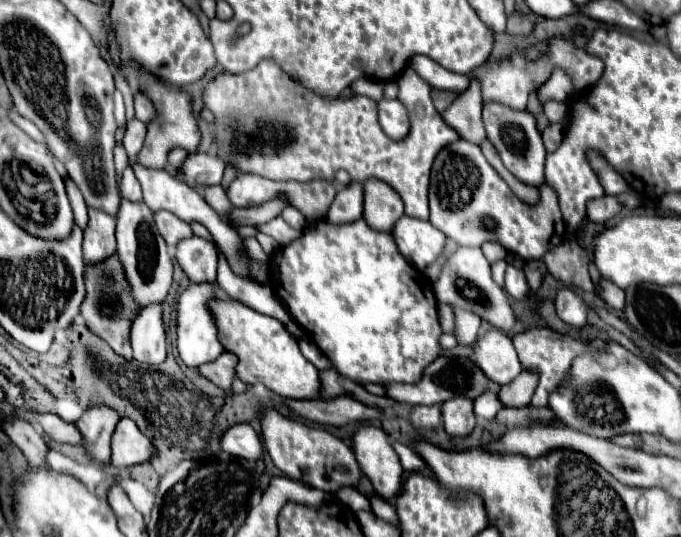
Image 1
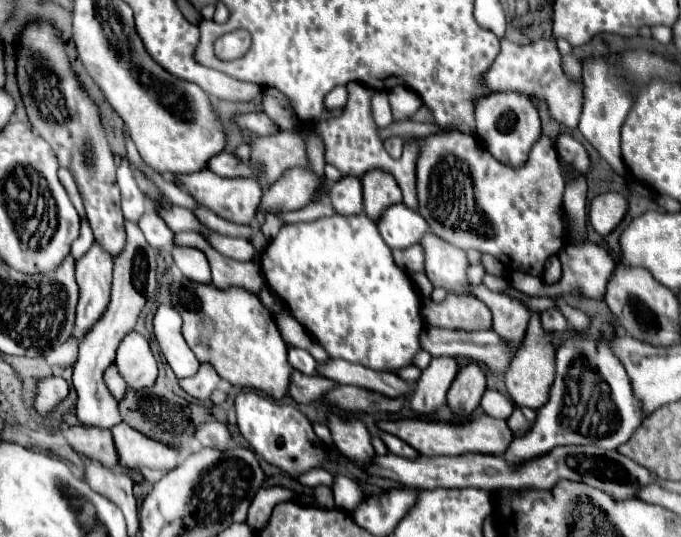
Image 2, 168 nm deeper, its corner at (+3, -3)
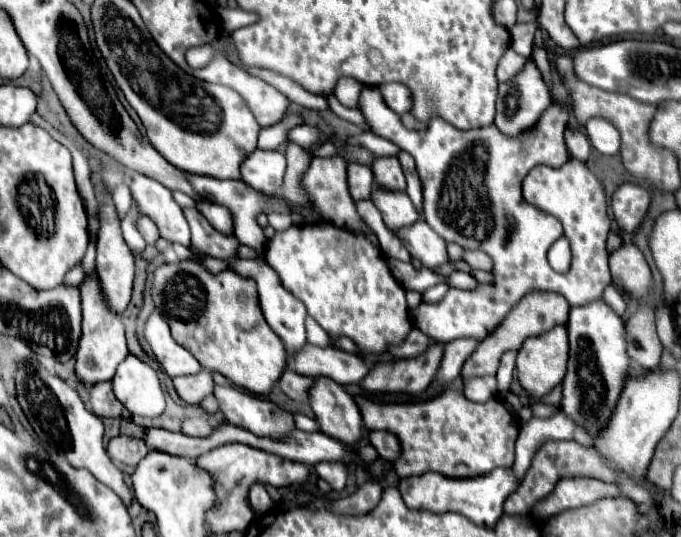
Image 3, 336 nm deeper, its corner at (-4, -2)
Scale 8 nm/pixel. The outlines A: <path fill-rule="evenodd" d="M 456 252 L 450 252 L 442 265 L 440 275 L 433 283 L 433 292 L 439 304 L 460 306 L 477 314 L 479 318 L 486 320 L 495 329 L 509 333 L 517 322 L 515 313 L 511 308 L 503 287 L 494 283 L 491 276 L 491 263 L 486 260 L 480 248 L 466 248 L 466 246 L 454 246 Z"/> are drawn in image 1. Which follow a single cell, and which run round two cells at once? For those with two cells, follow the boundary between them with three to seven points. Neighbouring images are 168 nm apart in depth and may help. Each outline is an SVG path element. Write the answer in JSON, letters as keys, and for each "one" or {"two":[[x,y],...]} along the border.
{"A":"one"}

